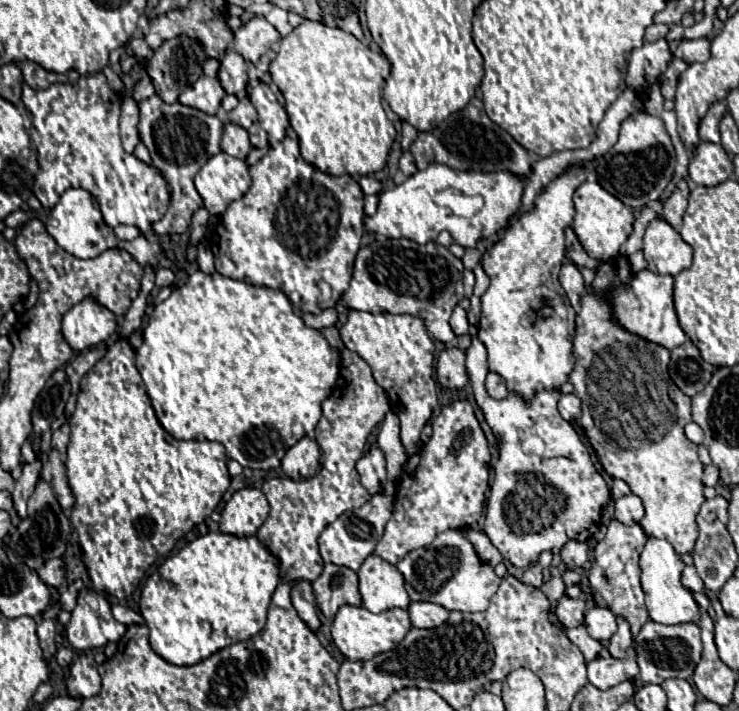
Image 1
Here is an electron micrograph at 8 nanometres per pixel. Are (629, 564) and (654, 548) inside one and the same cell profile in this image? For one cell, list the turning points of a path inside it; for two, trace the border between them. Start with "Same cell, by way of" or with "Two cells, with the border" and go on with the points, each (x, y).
Two cells, with the border (648, 536), (640, 556), (640, 566), (642, 569), (640, 582), (644, 591), (650, 620)

